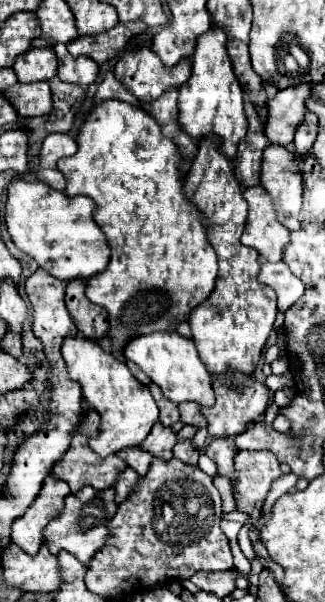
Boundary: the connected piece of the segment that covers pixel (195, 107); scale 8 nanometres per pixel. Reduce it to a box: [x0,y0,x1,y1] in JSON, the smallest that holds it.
[178,25,248,157]

